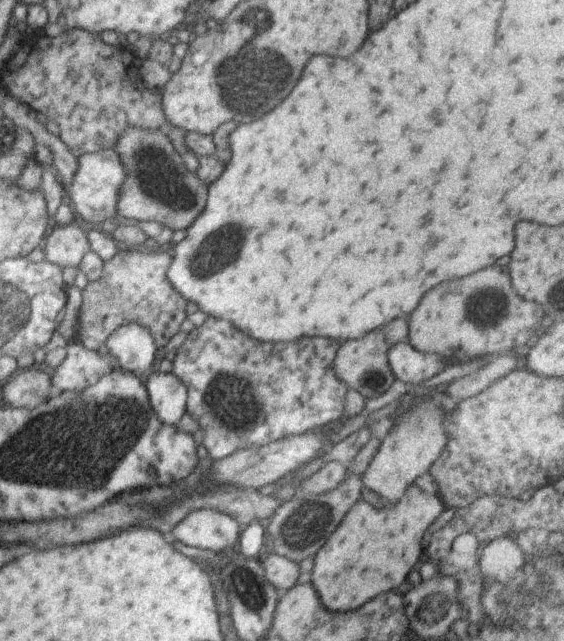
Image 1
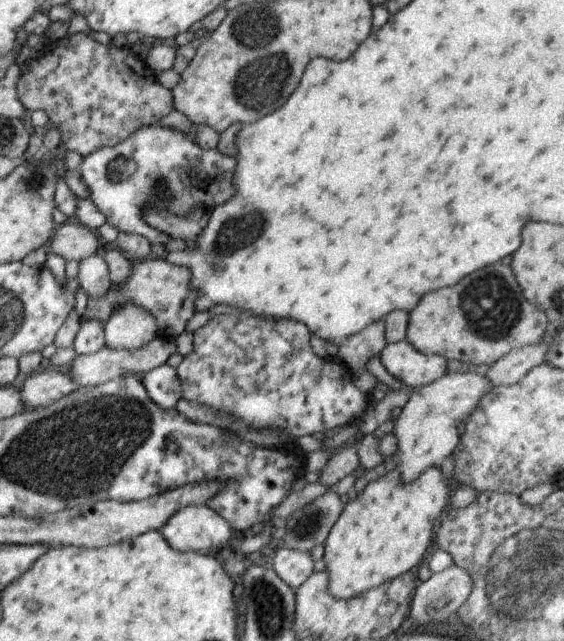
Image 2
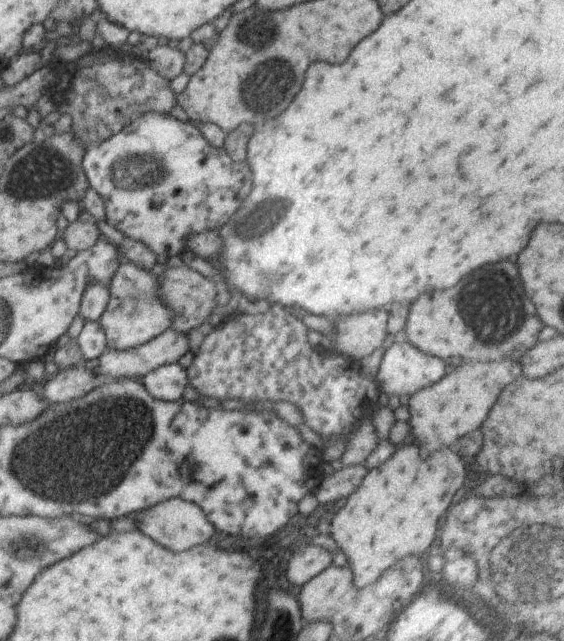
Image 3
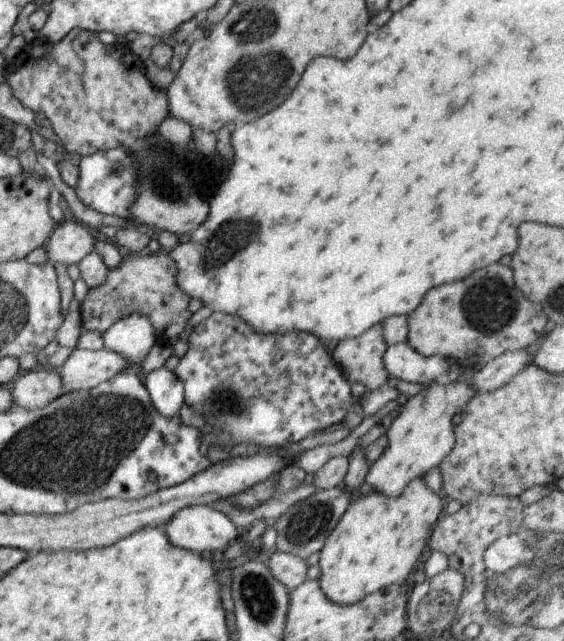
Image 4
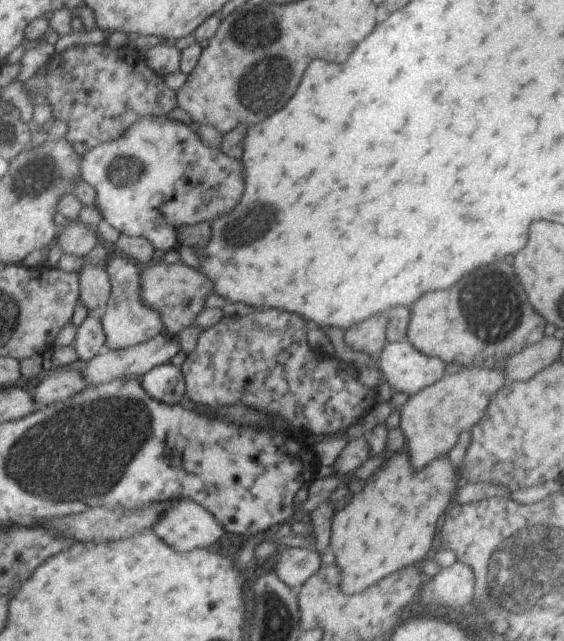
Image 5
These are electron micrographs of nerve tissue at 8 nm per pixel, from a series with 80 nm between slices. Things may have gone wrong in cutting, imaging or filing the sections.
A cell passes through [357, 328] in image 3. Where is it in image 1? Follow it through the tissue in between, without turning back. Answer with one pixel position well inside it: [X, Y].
[362, 364]

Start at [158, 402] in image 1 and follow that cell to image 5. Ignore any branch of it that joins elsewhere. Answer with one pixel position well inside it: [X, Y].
[167, 384]

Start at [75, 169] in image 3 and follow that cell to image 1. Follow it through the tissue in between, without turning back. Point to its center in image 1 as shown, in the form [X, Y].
[0, 221]

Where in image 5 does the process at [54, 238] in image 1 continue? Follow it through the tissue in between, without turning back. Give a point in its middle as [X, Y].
[79, 240]

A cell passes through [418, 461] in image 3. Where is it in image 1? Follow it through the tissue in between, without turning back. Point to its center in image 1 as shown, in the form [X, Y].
[374, 550]

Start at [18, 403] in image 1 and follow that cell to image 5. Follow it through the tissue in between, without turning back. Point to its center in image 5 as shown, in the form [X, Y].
[65, 384]

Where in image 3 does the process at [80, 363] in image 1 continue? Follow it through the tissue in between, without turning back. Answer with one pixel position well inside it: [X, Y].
[167, 349]

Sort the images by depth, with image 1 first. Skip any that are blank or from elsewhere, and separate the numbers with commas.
1, 4, 2, 5, 3

